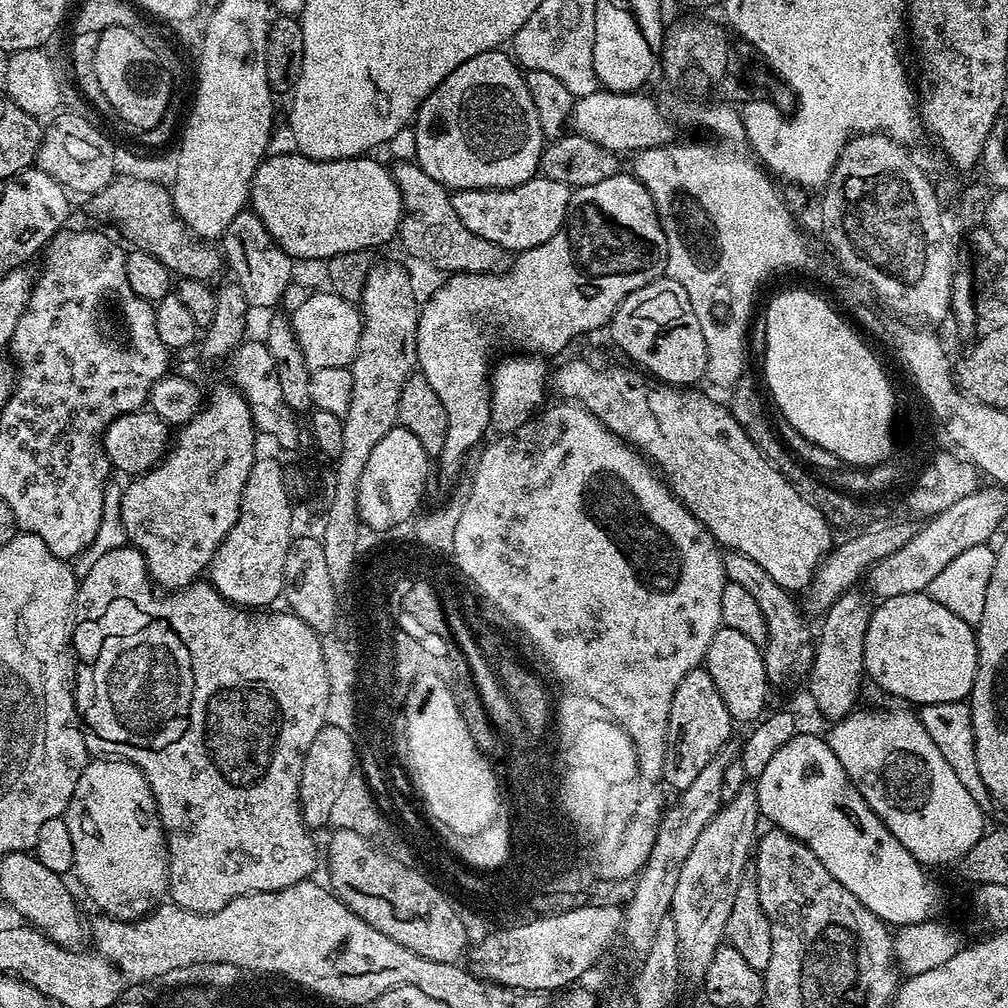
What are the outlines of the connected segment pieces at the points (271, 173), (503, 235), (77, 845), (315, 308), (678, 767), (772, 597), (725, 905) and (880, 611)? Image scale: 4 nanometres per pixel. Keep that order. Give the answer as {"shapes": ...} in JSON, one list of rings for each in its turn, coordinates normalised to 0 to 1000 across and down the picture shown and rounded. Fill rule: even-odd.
{"shapes":[[[[287,149],[279,155],[267,154],[259,159],[250,178],[248,206],[260,216],[260,224],[268,228],[272,240],[280,244],[291,259],[317,257],[343,252],[351,248],[373,248],[376,242],[392,235],[397,229],[397,218],[401,215],[399,192],[388,170],[380,167],[368,154],[348,155],[345,159],[309,159]]],[[[533,174],[509,187],[458,187],[447,191],[450,212],[474,236],[498,244],[505,252],[515,252],[538,240],[546,240],[563,214],[568,188],[558,181]]],[[[118,752],[88,753],[81,772],[77,772],[77,780],[73,780],[65,813],[73,835],[73,869],[79,872],[84,887],[100,901],[100,906],[113,913],[138,913],[167,889],[167,839],[163,820],[159,817],[153,788],[137,759]]],[[[313,288],[306,292],[299,304],[288,311],[294,339],[306,366],[319,363],[346,364],[353,353],[361,318],[350,299],[340,298],[334,290]]],[[[695,661],[685,665],[685,669],[677,673],[673,685],[669,685],[669,696],[665,696],[658,777],[664,783],[671,782],[672,787],[679,786],[681,780],[692,772],[700,756],[704,756],[704,752],[708,752],[708,748],[727,733],[726,721],[727,712],[720,704],[720,696],[716,696],[716,688],[712,688],[712,681],[708,681],[708,673],[704,673],[701,663]]],[[[725,546],[719,547],[717,553],[721,578],[736,581],[736,585],[740,585],[740,589],[744,589],[748,597],[752,597],[752,603],[760,617],[762,634],[758,636],[756,646],[763,680],[778,679],[784,674],[792,674],[793,671],[794,674],[801,672],[808,650],[808,627],[807,624],[806,627],[802,624],[801,617],[786,596],[789,595],[787,588],[772,581],[772,577],[768,577],[768,573],[764,573],[764,569],[760,569],[760,565],[756,565],[756,562],[748,558],[748,554],[740,554],[740,550]]],[[[739,780],[732,784],[723,794],[715,797],[710,811],[692,827],[692,835],[688,835],[688,843],[681,847],[681,855],[677,855],[677,863],[673,867],[673,875],[669,879],[665,916],[671,926],[671,951],[675,957],[675,968],[678,971],[697,973],[698,964],[708,954],[708,946],[719,936],[718,924],[724,911],[724,902],[728,900],[728,887],[732,887],[732,879],[740,872],[738,860],[743,860],[748,838],[752,833],[750,816],[755,816],[754,801],[750,791],[750,783]]],[[[920,586],[879,592],[866,602],[865,612],[859,621],[857,666],[862,676],[866,675],[875,686],[890,690],[893,693],[890,695],[901,700],[959,695],[964,688],[969,665],[970,641],[967,622],[954,617],[950,609],[938,605],[938,601],[922,591]]]]}

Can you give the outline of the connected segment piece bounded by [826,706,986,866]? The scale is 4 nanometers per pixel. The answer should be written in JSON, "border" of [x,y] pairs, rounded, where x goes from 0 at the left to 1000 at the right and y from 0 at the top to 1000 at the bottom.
{"border":[[[889,700],[886,706],[853,706],[847,704],[836,714],[828,715],[825,722],[819,726],[819,733],[823,744],[831,748],[831,756],[839,764],[839,768],[845,773],[855,792],[871,808],[871,812],[903,843],[903,847],[918,859],[924,857],[940,857],[955,853],[956,848],[976,830],[978,818],[976,818],[977,803],[966,792],[962,792],[958,780],[950,773],[950,768],[935,752],[931,740],[923,728],[919,728],[919,720],[915,720],[912,709],[908,705],[897,700]]]}

